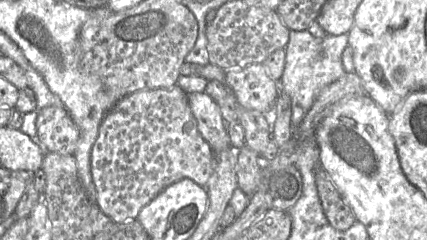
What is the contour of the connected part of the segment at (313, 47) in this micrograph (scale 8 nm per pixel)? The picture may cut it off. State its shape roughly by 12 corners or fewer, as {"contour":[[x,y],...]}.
{"contour":[[290,30],[278,84],[292,135],[320,91],[342,77],[348,34]]}

